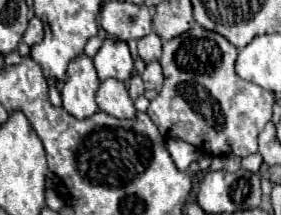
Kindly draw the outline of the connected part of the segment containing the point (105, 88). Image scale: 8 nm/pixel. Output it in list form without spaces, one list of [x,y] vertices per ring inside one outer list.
[[[106,79],[100,83],[96,91],[96,103],[102,111],[108,115],[114,115],[118,119],[128,119],[134,117],[136,109],[132,99],[128,97],[128,89],[122,81],[118,79]]]

